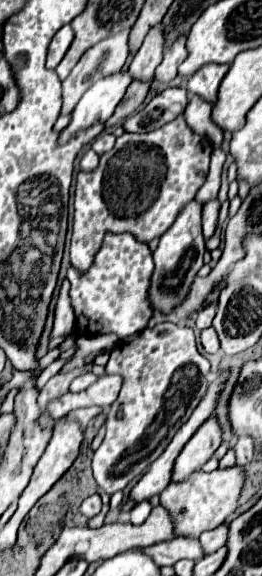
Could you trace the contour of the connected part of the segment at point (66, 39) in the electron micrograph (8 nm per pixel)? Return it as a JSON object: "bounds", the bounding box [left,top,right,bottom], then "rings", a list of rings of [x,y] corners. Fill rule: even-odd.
{"bounds":[46,24,74,68],"rings":[[[70,24],[62,26],[62,30],[58,34],[54,34],[54,38],[50,42],[50,48],[48,48],[48,58],[46,60],[48,68],[56,68],[60,64],[60,60],[64,58],[68,46],[72,44],[72,38],[74,38],[74,32],[72,32]]]}

